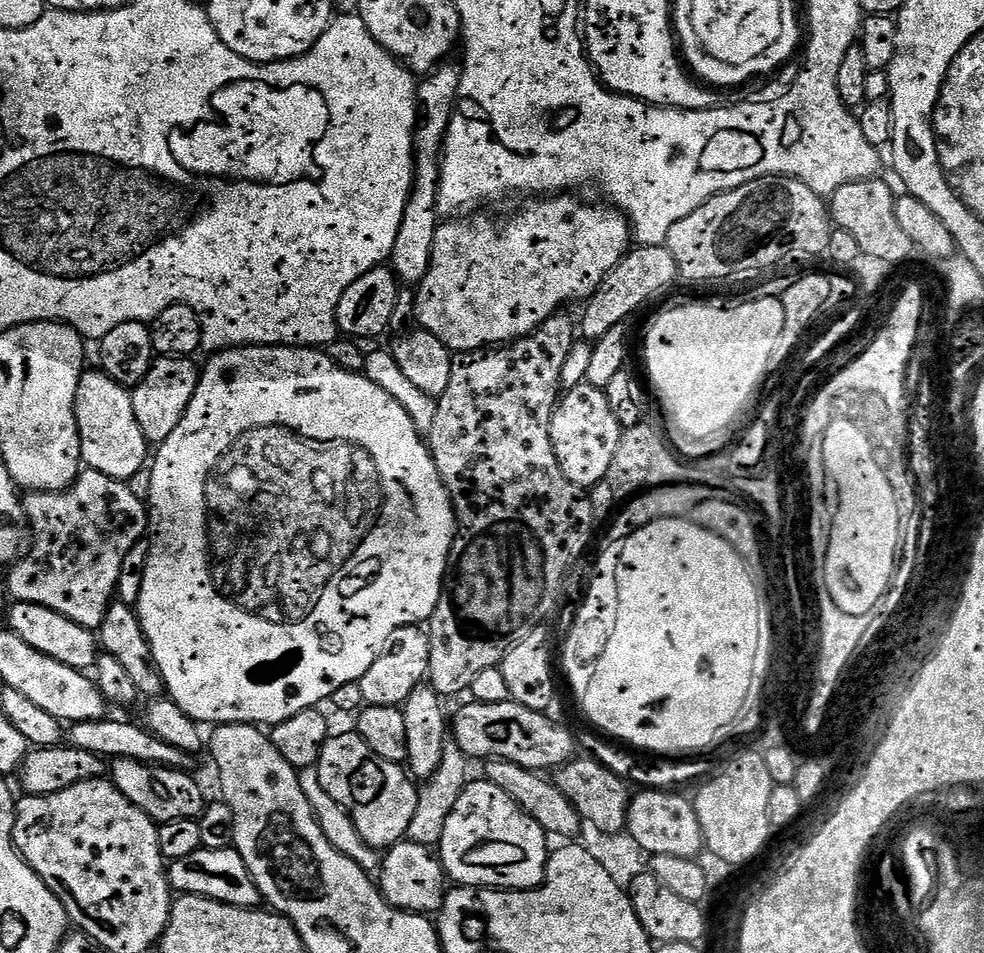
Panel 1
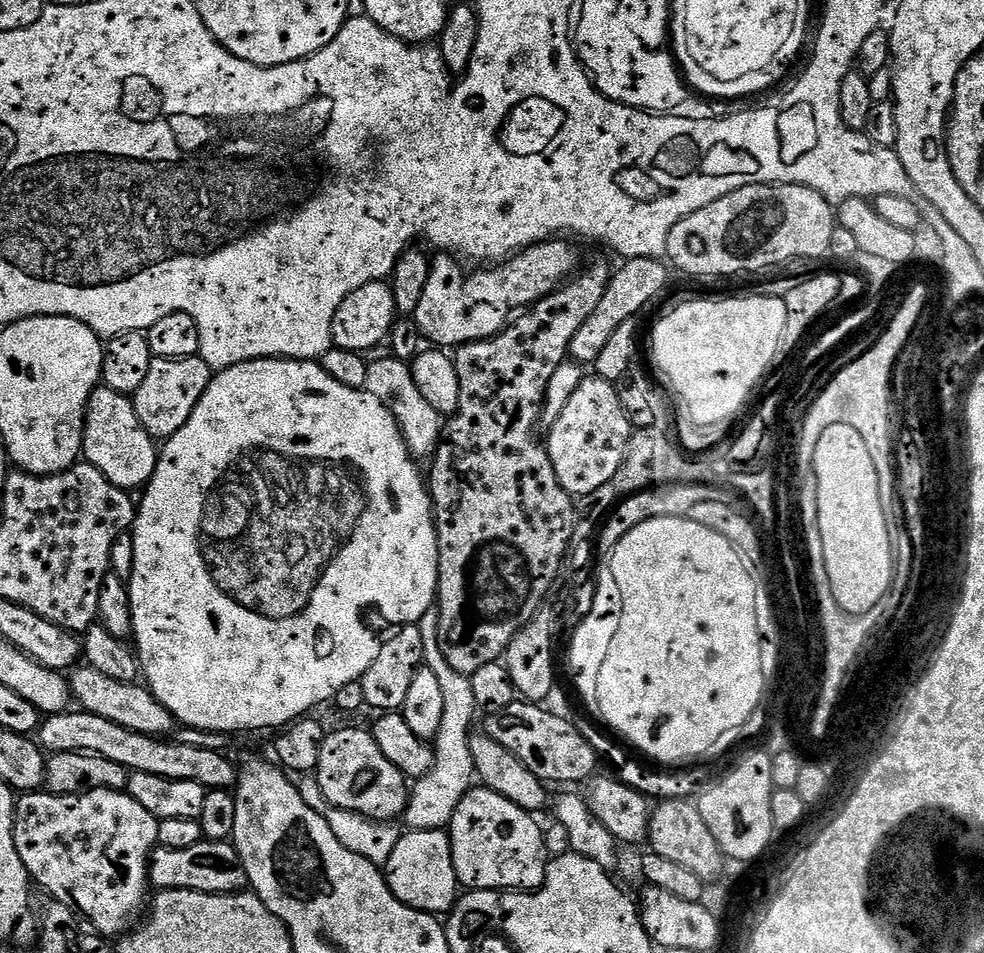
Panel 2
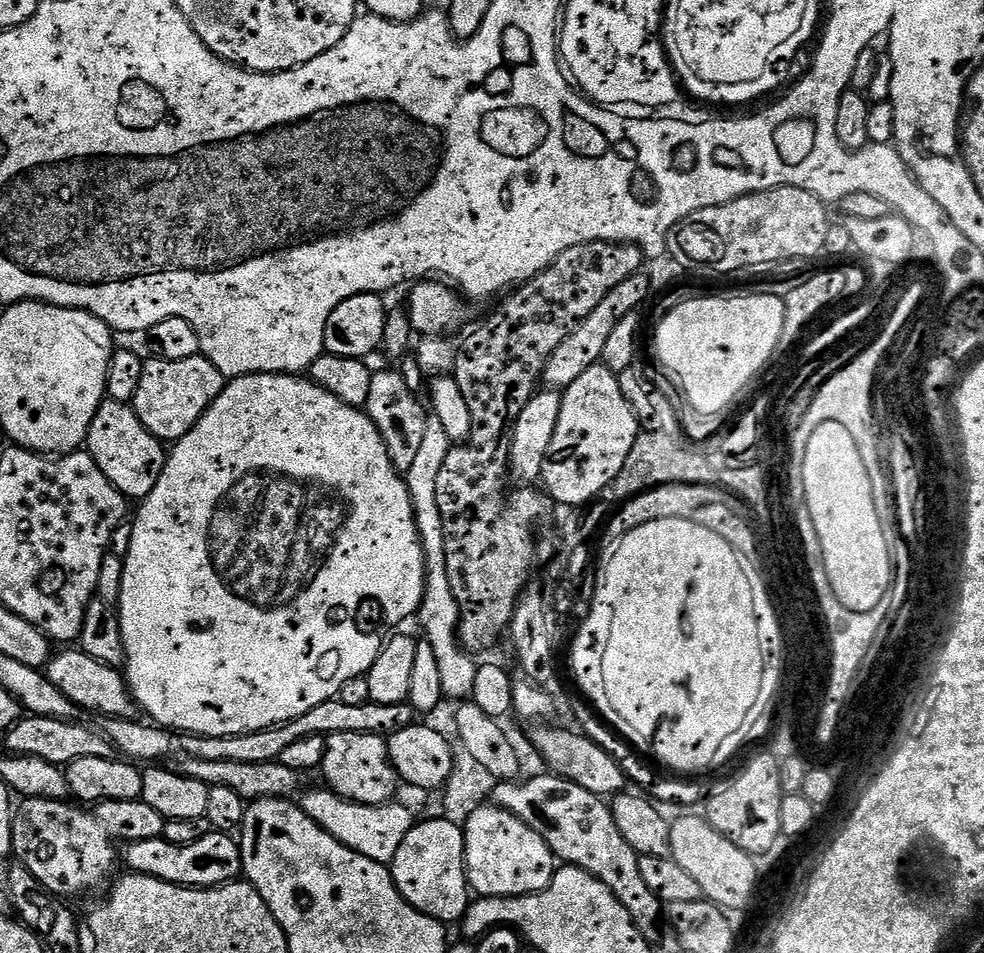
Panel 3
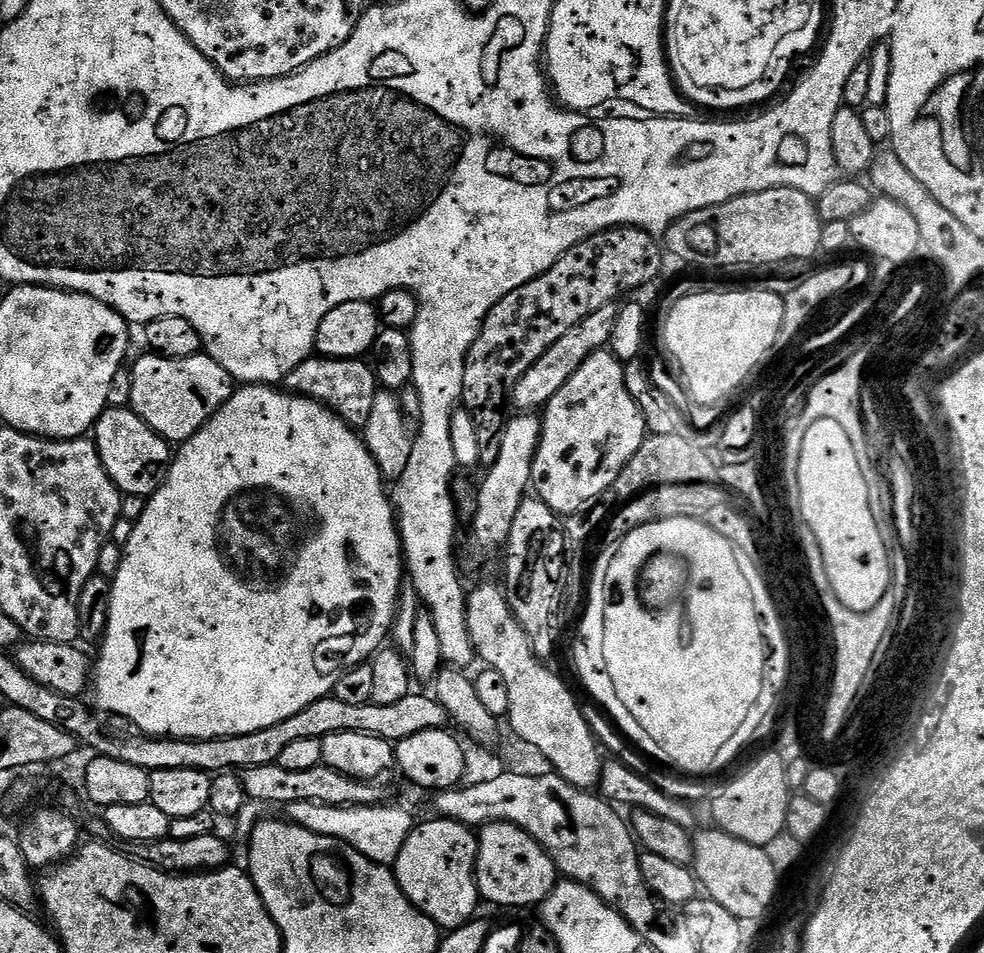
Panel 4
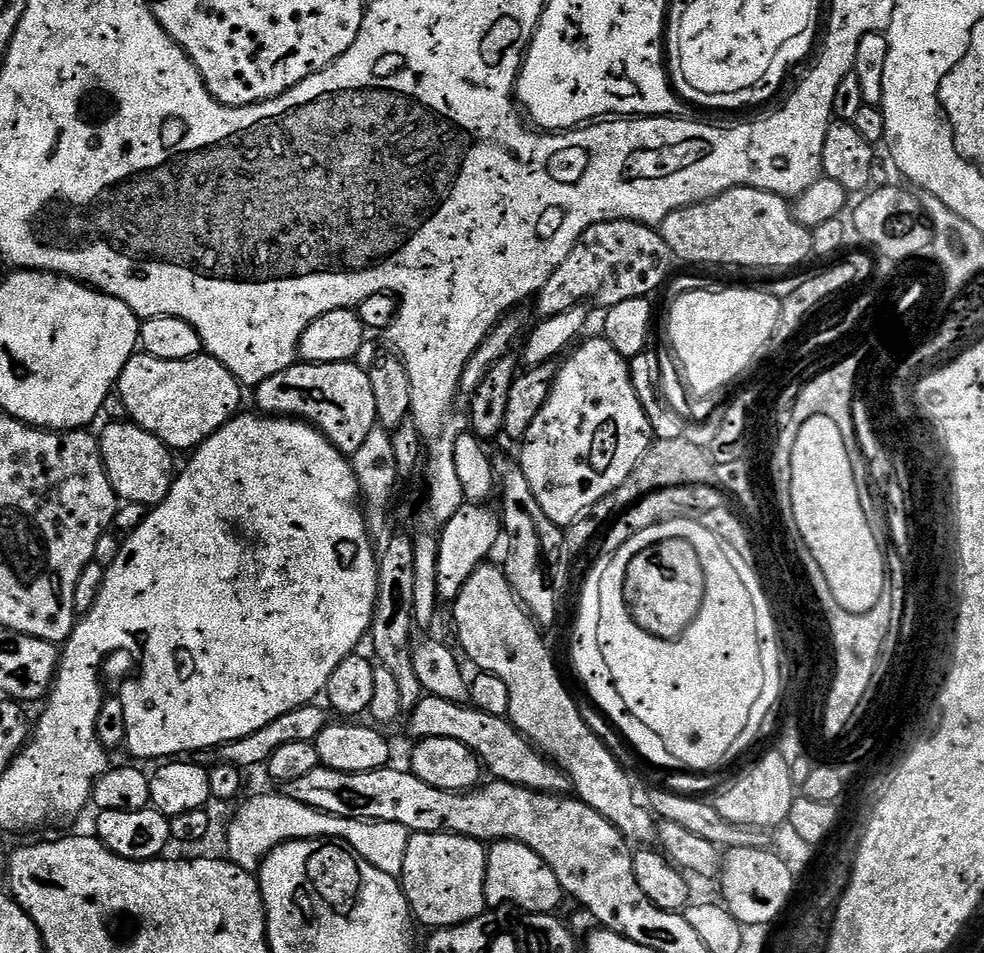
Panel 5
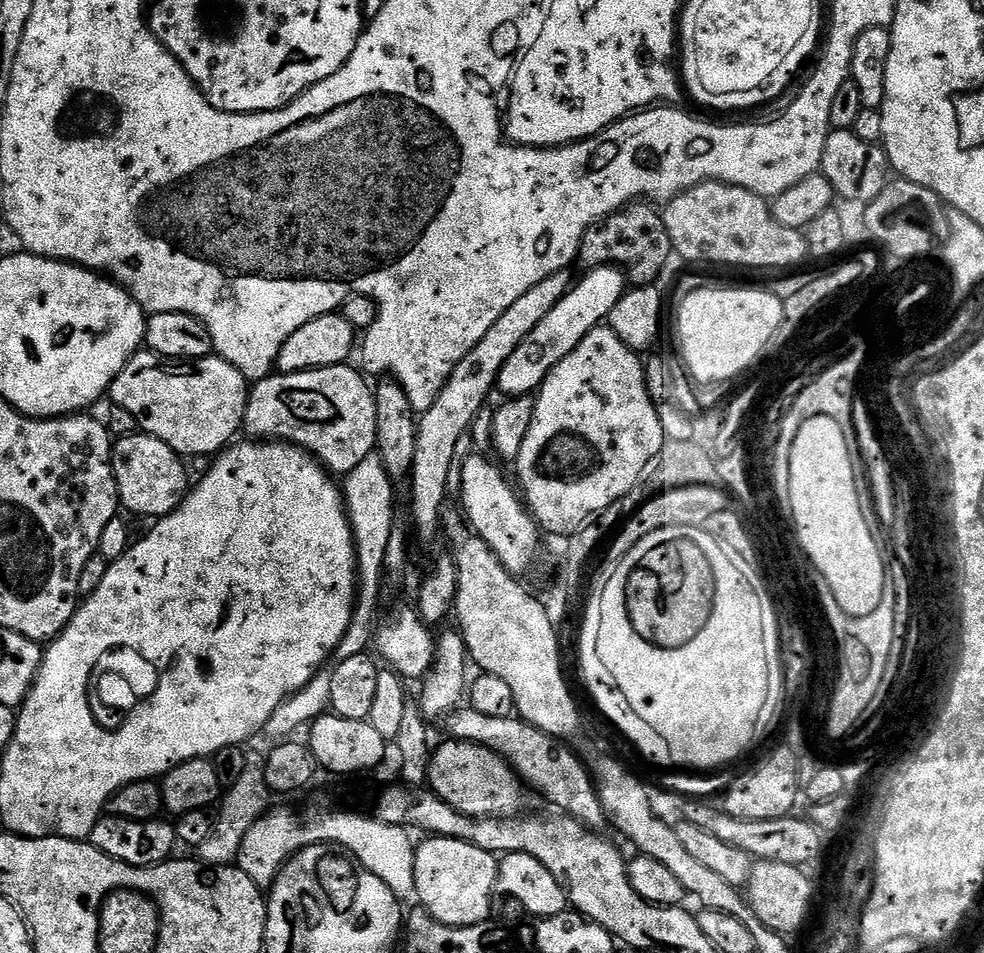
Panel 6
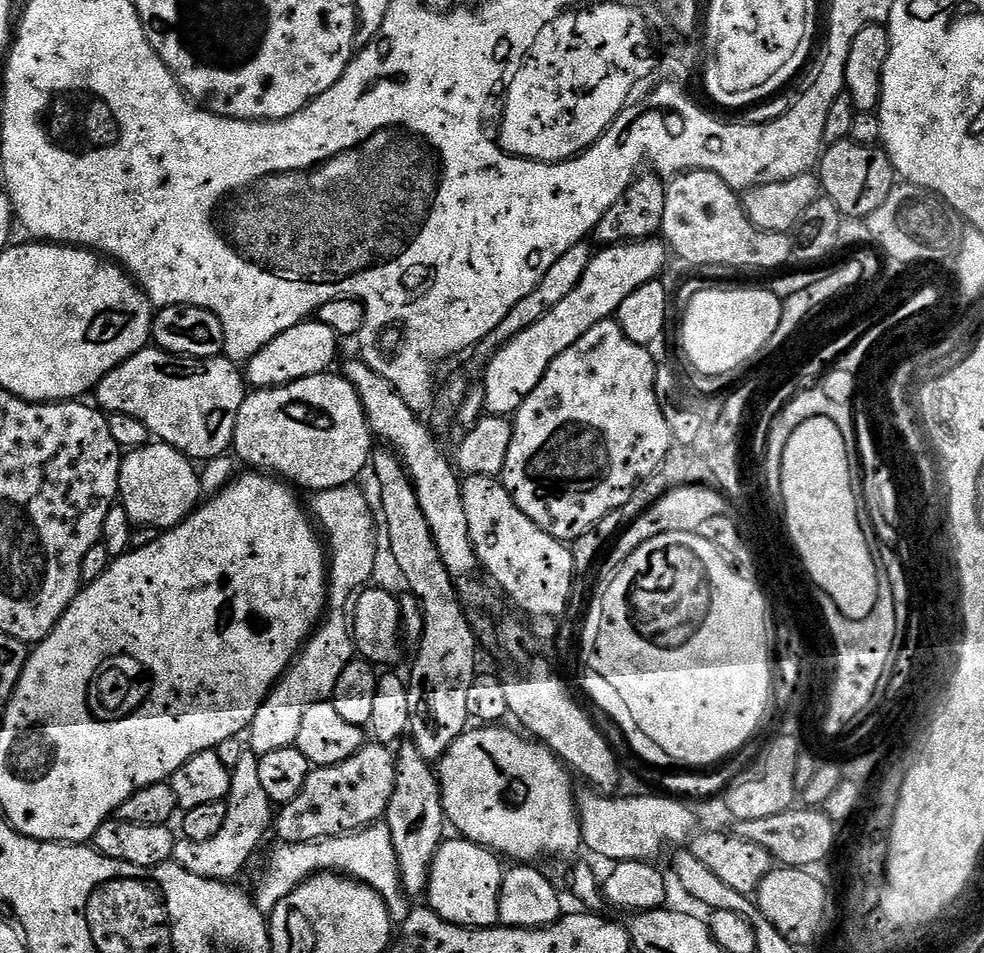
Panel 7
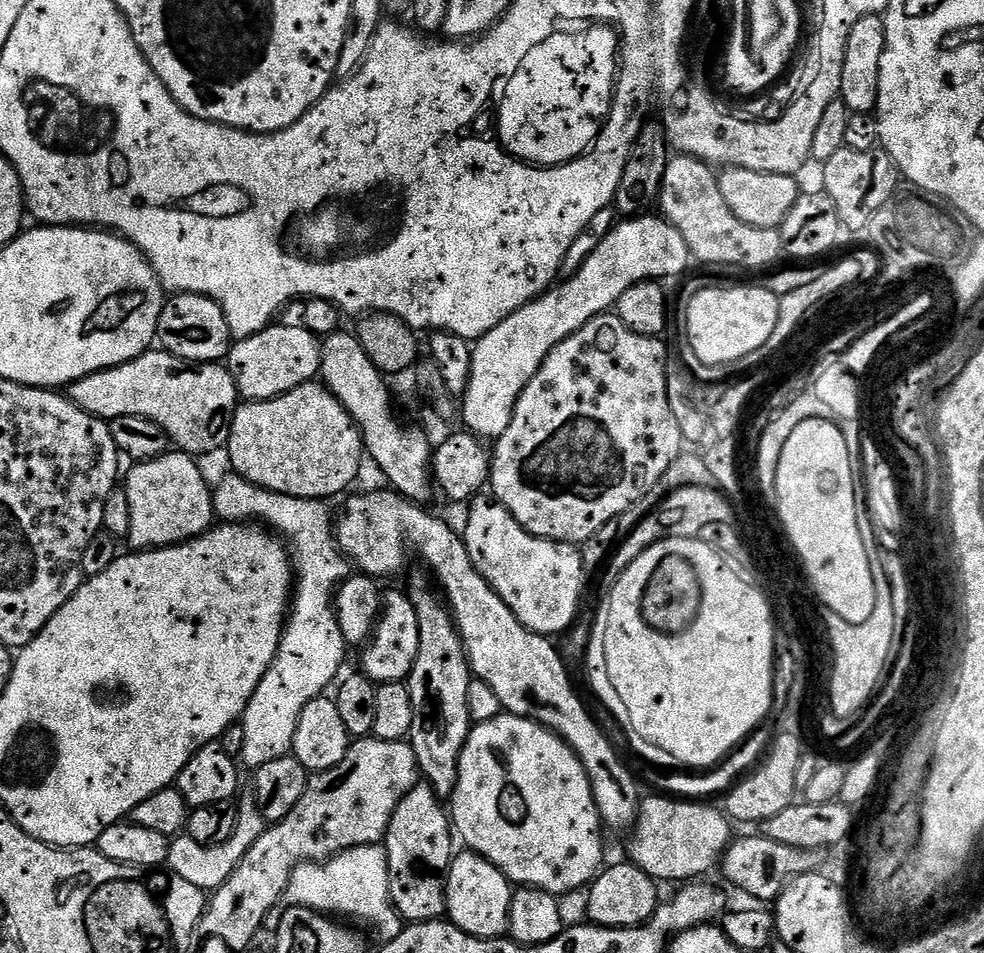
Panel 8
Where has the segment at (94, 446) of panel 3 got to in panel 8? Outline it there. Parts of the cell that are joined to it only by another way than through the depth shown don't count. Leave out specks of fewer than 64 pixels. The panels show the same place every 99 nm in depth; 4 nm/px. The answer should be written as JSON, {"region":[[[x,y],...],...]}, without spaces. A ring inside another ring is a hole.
{"region":[[[169,450],[153,460],[133,463],[129,472],[127,469],[122,487],[126,498],[130,498],[130,530],[126,540],[133,544],[133,549],[169,548],[213,527],[212,488],[196,464],[199,463],[188,453]]]}

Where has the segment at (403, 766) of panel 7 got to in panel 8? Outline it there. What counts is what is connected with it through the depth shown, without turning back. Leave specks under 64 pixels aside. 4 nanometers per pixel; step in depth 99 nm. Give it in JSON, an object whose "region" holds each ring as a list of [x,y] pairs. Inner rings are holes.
{"region":[[[418,782],[410,794],[402,798],[391,816],[384,839],[388,855],[388,889],[392,904],[401,921],[408,924],[425,924],[439,920],[448,911],[444,893],[444,877],[452,865],[454,832],[443,801],[426,782]]]}

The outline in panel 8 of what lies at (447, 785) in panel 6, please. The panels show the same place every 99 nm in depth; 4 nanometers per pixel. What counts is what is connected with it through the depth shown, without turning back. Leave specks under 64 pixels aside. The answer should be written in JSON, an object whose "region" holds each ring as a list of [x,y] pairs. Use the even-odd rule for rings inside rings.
{"region":[[[501,714],[494,717],[490,722],[482,722],[475,725],[472,731],[468,733],[468,741],[460,755],[458,762],[458,778],[452,795],[450,797],[450,819],[451,827],[455,835],[465,840],[467,847],[476,852],[479,856],[485,856],[491,864],[498,866],[506,879],[512,881],[513,885],[523,886],[525,888],[537,888],[543,892],[549,892],[551,896],[564,898],[567,892],[576,892],[587,889],[592,881],[596,879],[601,871],[604,860],[604,836],[600,833],[602,821],[600,811],[594,802],[594,794],[590,786],[590,778],[582,766],[582,762],[574,750],[569,746],[557,732],[551,732],[536,720],[527,720],[524,716],[509,716]]]}

